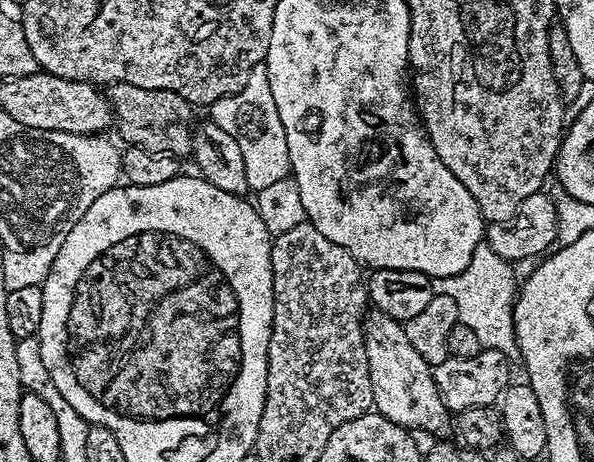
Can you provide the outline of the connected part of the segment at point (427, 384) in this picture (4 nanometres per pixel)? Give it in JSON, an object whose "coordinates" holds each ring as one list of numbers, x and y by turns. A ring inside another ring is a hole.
{"coordinates":[[375,308,363,318,363,322,375,412,409,431,425,429,428,433,436,433,432,435,443,434,440,432,450,425,450,411,442,403,432,378,433,366,428,365,414,347,410,347,403,324]]}

